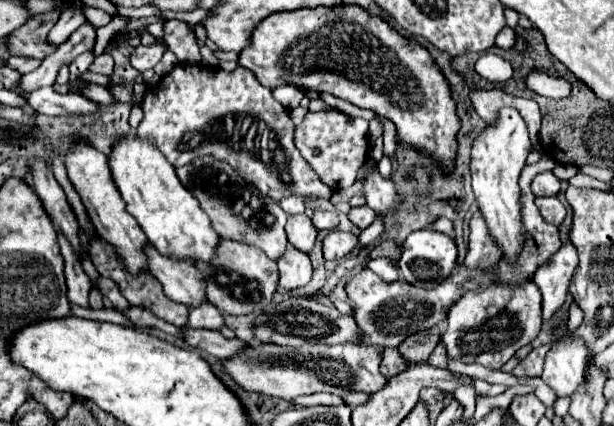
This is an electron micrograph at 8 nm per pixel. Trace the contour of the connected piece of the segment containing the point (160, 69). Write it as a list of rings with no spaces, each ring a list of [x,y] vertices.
[[[166,50],[164,52],[164,56],[162,56],[162,60],[154,66],[154,72],[158,74],[158,76],[164,76],[164,74],[168,74],[174,66],[176,66],[176,56],[174,56],[174,52],[170,52],[170,50]]]

